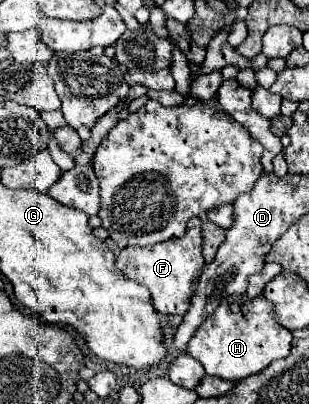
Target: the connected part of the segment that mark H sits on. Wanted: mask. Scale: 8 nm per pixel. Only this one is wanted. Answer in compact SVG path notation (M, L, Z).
M229 295L219 303L215 313L197 329L195 337L189 341L187 353L203 365L207 375L227 381L241 381L249 375L261 373L271 361L287 357L291 349L291 339L291 331L277 323L273 305L267 299Z

